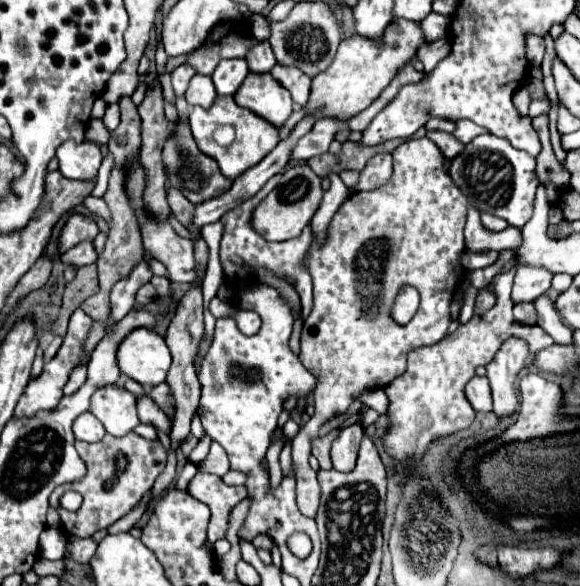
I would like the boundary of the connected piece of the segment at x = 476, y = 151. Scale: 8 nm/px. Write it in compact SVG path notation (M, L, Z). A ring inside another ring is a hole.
M491 134L473 138L469 144L465 144L465 150L451 160L449 176L467 196L469 204L479 212L495 214L517 228L531 218L535 190L539 186L535 176L535 158L515 150L505 138L495 138Z

